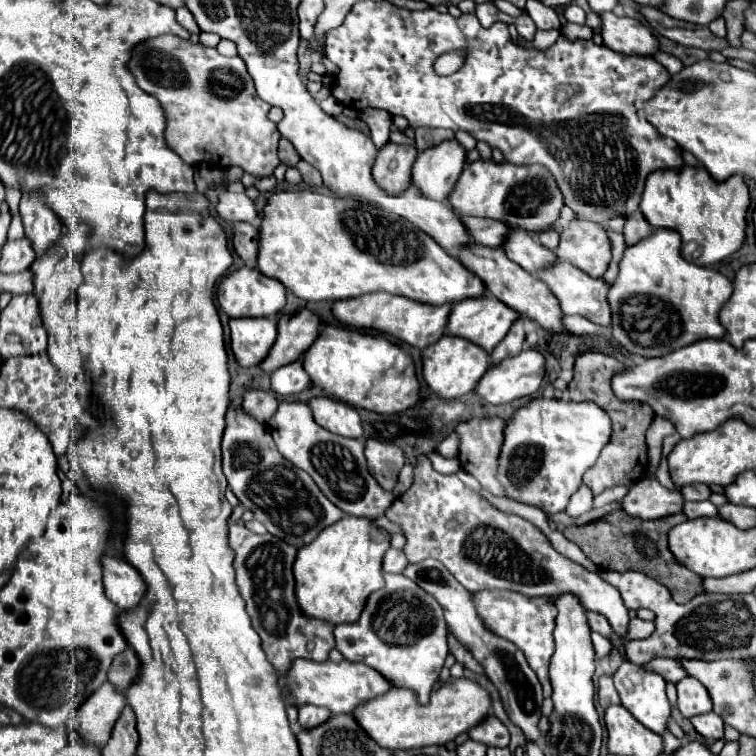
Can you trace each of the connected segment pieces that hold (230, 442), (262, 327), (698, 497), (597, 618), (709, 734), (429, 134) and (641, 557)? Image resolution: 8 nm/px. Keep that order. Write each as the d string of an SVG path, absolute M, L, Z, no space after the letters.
M235 407L233 419L233 423L227 423L221 441L223 473L239 503L251 509L255 519L261 521L271 535L299 549L343 517L339 507L331 505L331 501L319 493L319 487L307 477L307 473L303 473L303 469L291 465L291 461L277 453L267 425L255 421L255 417L241 407Z
M231 319L231 349L241 367L259 365L277 337L277 321L265 319Z
M703 483L687 485L687 487L681 489L681 493L683 493L683 499L687 499L687 501L703 501L703 499L707 499L711 495L709 487L703 485Z
M587 611L587 623L589 623L589 627L591 627L593 631L597 631L597 633L603 633L605 637L609 637L609 635L611 635L611 625L607 623L607 619L605 619L603 615Z
M709 711L709 713L697 715L691 719L691 723L695 731L705 739L723 739L723 719L717 713Z
M417 127L415 129L415 147L421 153L425 147L433 147L445 139L453 139L455 133L451 129L431 129L431 127Z
M613 511L613 513L605 515L603 519L589 523L585 527L569 527L569 529L565 529L563 535L571 543L579 545L579 549L583 549L583 553L587 553L587 557L591 557L591 561L599 569L641 571L641 573L653 577L655 581L659 581L661 585L665 585L677 603L687 603L703 591L703 577L699 577L693 571L689 571L687 567L679 565L679 561L675 561L673 553L667 547L667 533L683 521L687 521L687 517L683 513L663 517L661 521L643 521L637 517L629 517L623 511Z

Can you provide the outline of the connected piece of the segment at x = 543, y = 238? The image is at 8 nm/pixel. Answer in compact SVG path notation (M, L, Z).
M547 229L547 231L539 233L539 243L541 243L543 247L555 251L555 247L557 247L557 243L559 243L559 233L553 231L553 229Z

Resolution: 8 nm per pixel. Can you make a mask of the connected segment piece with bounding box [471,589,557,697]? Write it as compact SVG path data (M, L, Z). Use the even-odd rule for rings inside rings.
M485 589L479 593L471 593L471 597L475 601L475 609L477 609L483 625L487 625L487 629L491 629L491 633L511 641L517 649L523 651L529 667L537 673L537 677L543 685L543 695L551 697L549 659L555 650L553 638L555 618L557 617L555 603L549 597L527 597L523 593L497 591L497 589L495 591Z

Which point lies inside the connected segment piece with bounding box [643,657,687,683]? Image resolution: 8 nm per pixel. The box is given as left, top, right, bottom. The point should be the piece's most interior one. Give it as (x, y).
(672, 669)

